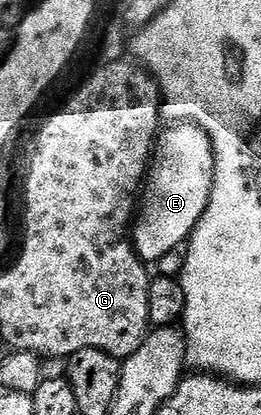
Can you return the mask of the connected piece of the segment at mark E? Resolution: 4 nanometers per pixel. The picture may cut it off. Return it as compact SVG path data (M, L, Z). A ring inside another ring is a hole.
M190 121L172 123L157 136L152 150L152 160L142 186L142 196L139 198L130 230L132 246L135 247L141 261L145 263L160 261L167 253L174 252L179 245L181 248L192 236L194 227L199 225L202 215L210 203L210 195L214 187L215 166L212 141L208 137L208 132L200 125L193 125Z

